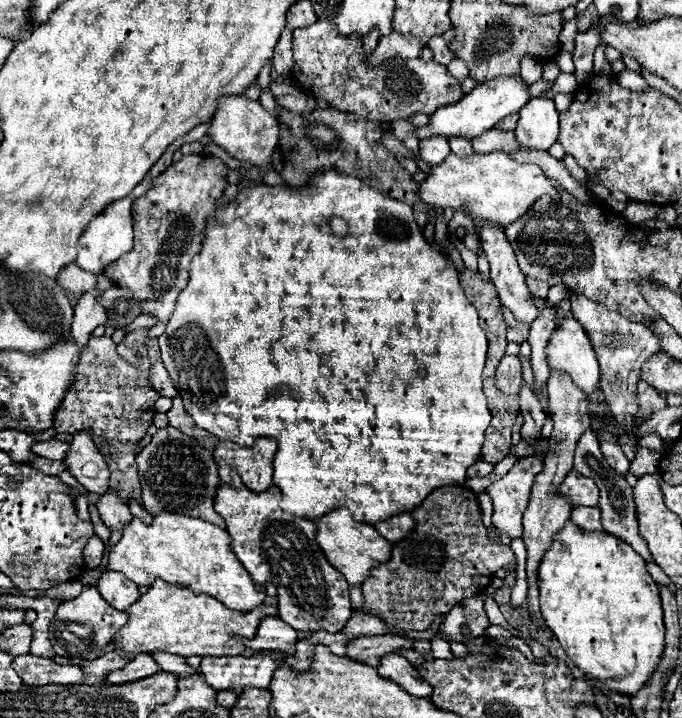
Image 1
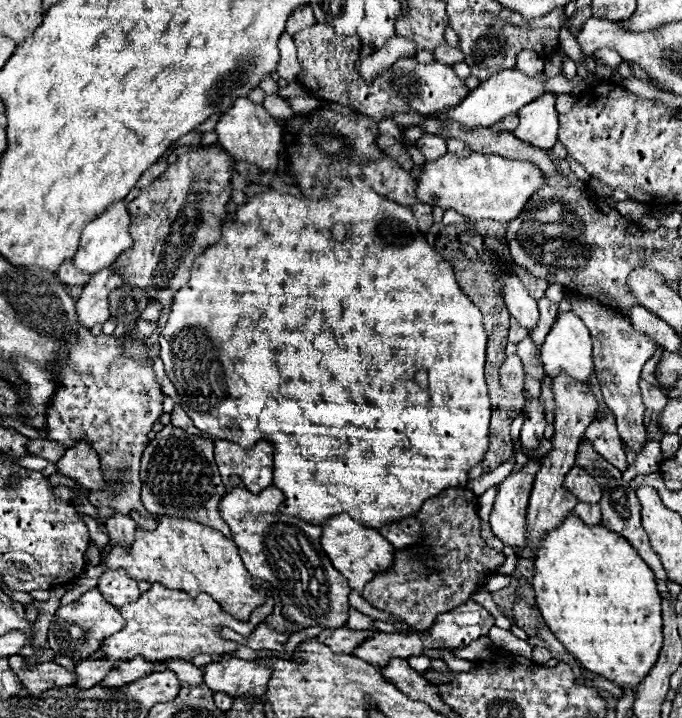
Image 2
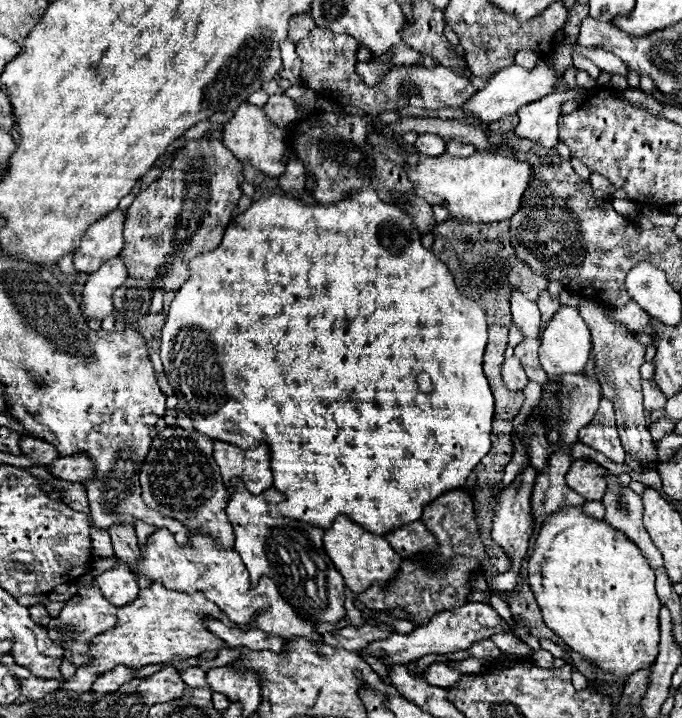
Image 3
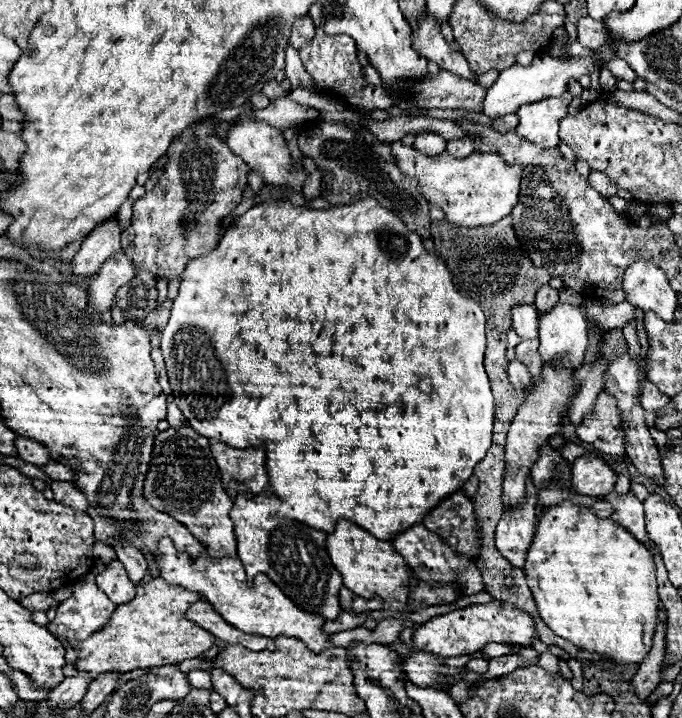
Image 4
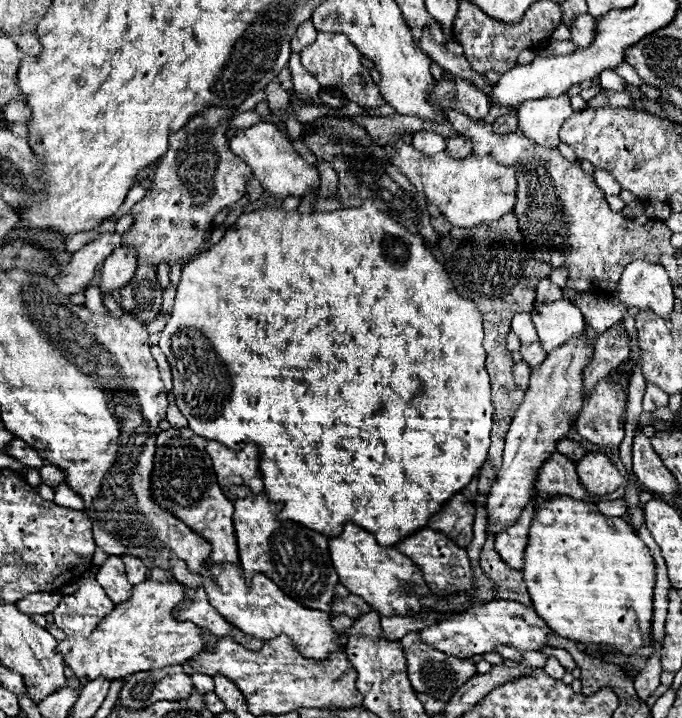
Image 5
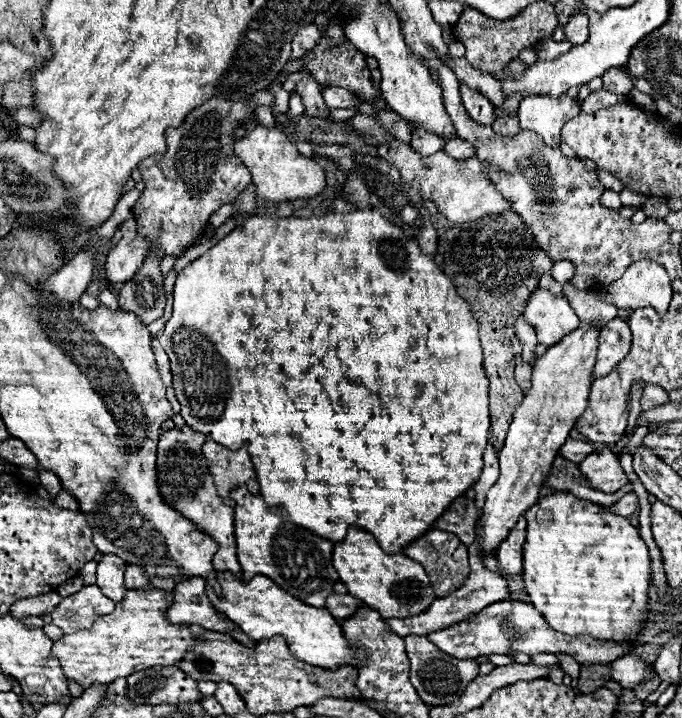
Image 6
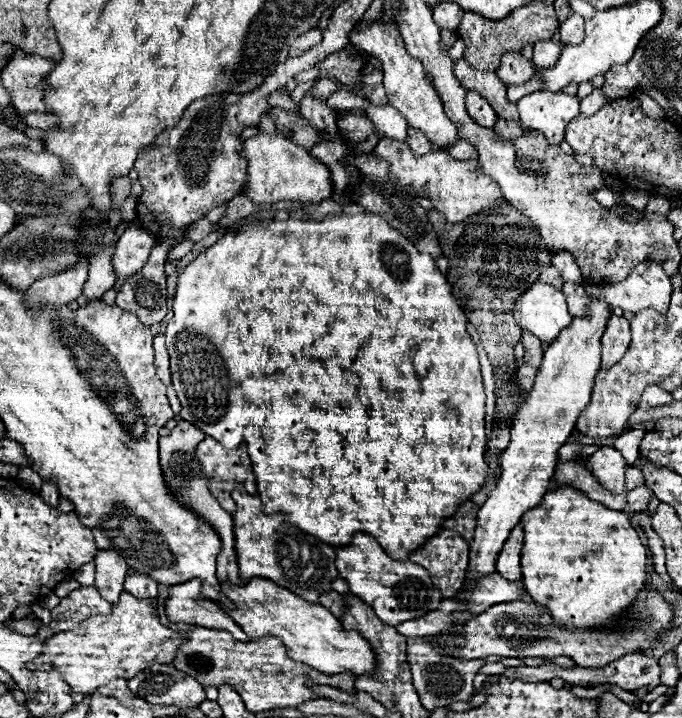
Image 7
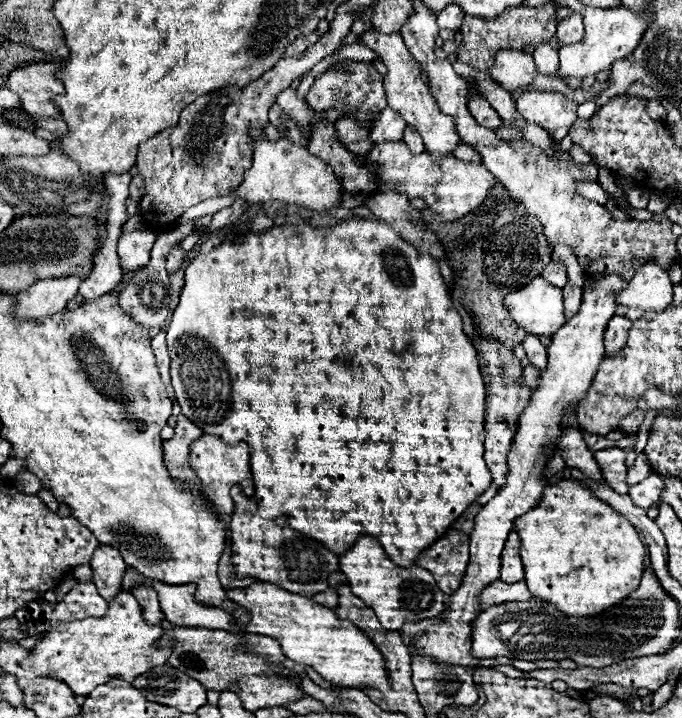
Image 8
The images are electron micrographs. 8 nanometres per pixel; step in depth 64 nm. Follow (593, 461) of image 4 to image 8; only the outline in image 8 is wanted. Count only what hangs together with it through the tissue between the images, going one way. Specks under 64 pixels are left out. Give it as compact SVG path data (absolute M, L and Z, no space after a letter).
M604 448L594 452L596 464L602 472L604 482L618 494L626 494L628 492L628 484L626 484L626 464L624 464L624 452L620 448Z

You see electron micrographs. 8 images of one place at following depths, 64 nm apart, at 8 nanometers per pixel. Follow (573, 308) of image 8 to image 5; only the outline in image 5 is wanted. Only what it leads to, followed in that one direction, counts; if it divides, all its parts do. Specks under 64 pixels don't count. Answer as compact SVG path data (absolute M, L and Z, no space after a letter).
M588 292L576 294L574 304L582 310L584 322L590 328L594 328L596 332L606 332L612 324L620 324L624 314L628 312L628 308L624 308L624 304L616 304L616 300L588 294Z

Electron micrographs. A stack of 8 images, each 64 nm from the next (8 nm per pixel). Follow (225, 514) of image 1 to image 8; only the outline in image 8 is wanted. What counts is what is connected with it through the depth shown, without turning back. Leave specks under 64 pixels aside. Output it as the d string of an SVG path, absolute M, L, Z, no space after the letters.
M234 486L230 494L234 498L230 536L236 574L240 578L252 576L256 580L276 584L282 590L306 598L312 598L316 592L324 592L324 588L328 588L330 574L338 570L338 556L306 534L300 534L288 526L280 526L276 524L276 520L264 520L258 514L256 500L244 496L240 486Z

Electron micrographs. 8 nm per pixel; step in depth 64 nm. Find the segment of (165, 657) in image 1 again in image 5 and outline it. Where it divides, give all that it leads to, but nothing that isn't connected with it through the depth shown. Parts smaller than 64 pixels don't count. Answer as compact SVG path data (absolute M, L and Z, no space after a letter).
M192 674L192 682L194 682L194 688L196 688L200 694L214 692L214 682L212 682L212 676L204 676L204 674Z

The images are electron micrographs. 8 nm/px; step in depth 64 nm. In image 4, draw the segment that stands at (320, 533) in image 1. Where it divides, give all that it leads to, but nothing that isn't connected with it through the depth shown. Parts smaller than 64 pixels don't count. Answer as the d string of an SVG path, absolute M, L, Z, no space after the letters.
M340 520L340 522L336 522L334 532L328 534L326 548L332 558L332 564L342 574L344 586L350 588L356 596L364 596L364 598L382 596L388 610L406 610L408 612L408 608L406 608L408 592L410 592L408 564L392 548L390 542L374 538L370 532L362 530L358 524L350 522L350 520Z

